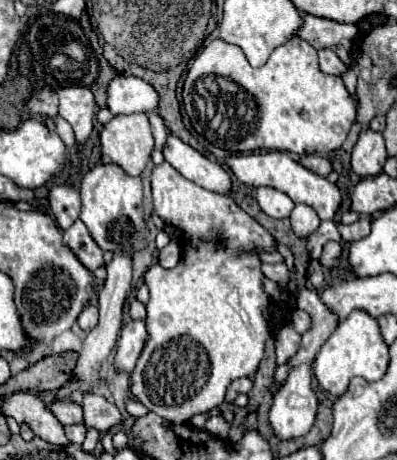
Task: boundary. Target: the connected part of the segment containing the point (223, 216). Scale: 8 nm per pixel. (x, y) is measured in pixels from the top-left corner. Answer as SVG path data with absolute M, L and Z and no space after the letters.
M166 161L152 171L152 197L154 211L166 221L165 224L174 225L180 231L178 243L182 259L174 269L164 269L156 263L144 275L144 283L150 289L150 301L146 303L148 339L130 381L132 393L152 413L172 423L186 423L196 413L218 409L224 403L228 385L234 379L252 377L264 357L266 339L274 331L272 319L264 317L264 309L272 305L272 299L264 293L262 261L256 251L276 251L276 241L268 229L264 229L230 197L206 191L182 177Z

